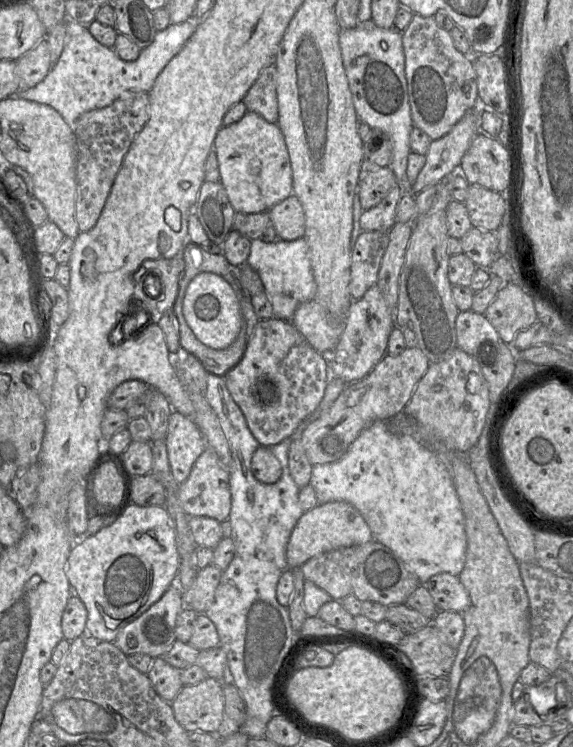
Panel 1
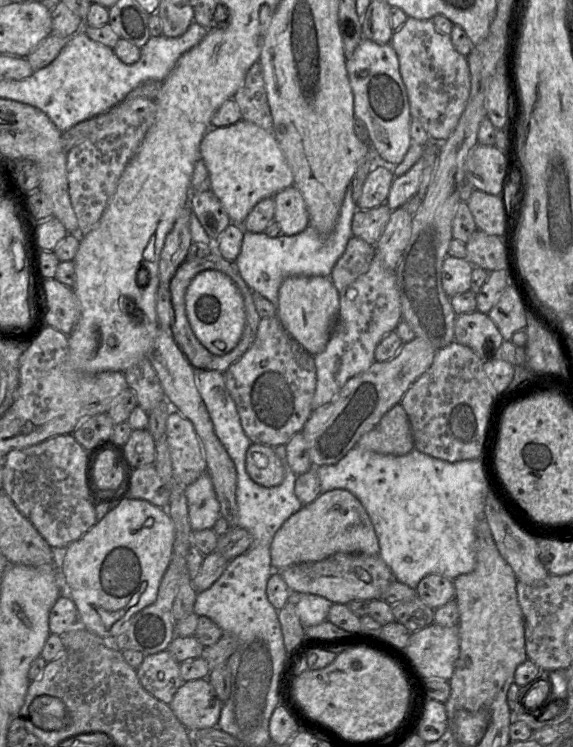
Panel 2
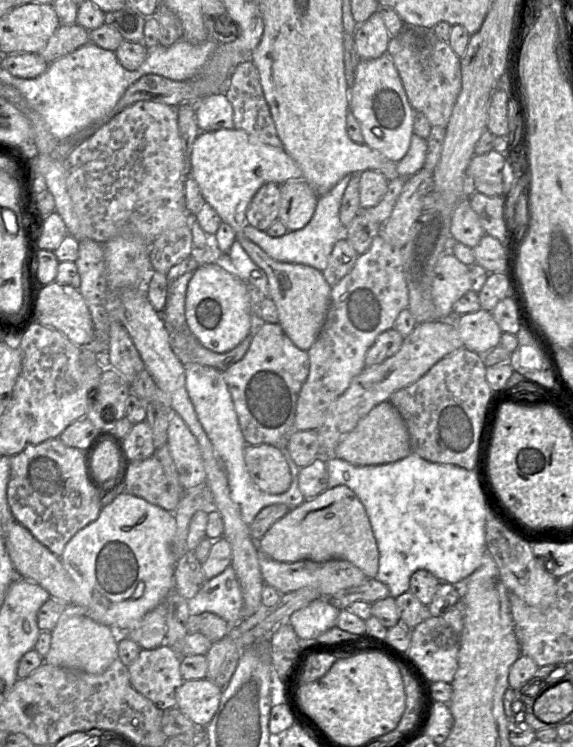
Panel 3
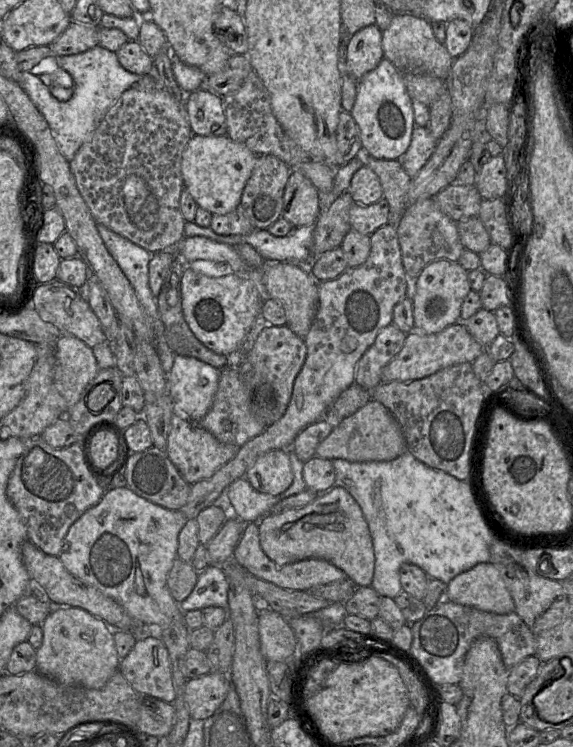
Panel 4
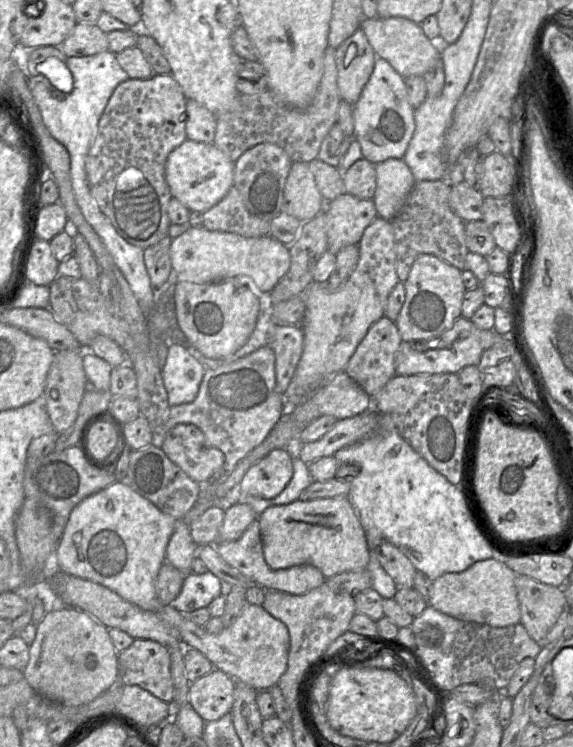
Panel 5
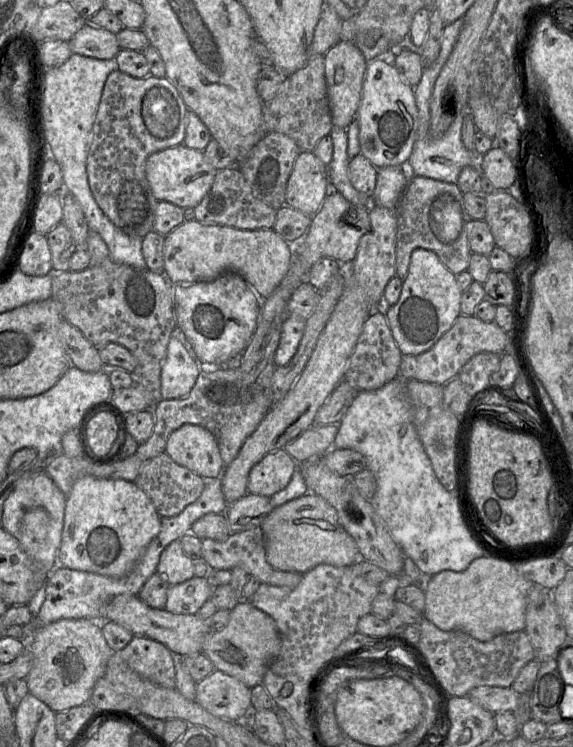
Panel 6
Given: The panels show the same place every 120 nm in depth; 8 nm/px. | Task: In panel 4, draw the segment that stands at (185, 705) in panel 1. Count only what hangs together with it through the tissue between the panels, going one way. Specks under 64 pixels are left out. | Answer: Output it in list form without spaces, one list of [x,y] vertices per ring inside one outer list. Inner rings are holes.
[[[215,671],[188,679],[185,686],[185,702],[190,717],[197,720],[211,717],[225,700],[231,687],[229,675]]]

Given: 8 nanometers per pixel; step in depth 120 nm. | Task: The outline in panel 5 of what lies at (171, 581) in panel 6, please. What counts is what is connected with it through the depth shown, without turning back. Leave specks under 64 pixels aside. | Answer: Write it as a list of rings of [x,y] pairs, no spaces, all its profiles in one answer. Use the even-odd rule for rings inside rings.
[[[179,521],[168,542],[165,561],[182,571],[191,572],[197,544],[193,541],[189,524]]]

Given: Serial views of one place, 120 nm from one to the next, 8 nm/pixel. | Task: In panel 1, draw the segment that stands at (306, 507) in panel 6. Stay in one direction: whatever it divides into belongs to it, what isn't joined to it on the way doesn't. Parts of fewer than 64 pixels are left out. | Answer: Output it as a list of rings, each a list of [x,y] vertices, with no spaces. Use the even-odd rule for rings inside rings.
[[[344,501],[317,505],[303,513],[291,533],[286,548],[287,569],[300,568],[305,562],[320,554],[370,541],[372,541],[372,533],[369,526],[352,505]]]

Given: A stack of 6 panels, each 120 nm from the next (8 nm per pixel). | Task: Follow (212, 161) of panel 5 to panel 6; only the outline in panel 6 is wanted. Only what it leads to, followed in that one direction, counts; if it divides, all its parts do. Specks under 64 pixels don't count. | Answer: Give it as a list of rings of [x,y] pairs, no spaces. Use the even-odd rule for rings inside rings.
[[[183,144],[153,153],[146,161],[146,177],[154,197],[182,209],[194,209],[203,200],[211,189],[216,174],[217,170],[207,161],[203,151]]]

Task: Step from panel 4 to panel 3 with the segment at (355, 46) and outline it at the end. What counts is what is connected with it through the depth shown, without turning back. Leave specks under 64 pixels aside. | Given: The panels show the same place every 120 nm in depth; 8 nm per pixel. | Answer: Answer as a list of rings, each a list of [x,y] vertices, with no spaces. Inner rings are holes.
[[[380,11],[375,12],[354,33],[356,51],[361,60],[377,59],[388,49],[391,38]]]

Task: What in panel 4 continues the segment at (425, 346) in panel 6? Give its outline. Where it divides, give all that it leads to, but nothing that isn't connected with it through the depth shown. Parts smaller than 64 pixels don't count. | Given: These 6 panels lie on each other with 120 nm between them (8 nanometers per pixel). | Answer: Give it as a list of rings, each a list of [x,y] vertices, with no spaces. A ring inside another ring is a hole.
[[[439,259],[426,265],[416,278],[416,291],[413,296],[414,329],[428,334],[443,331],[460,321],[461,307],[471,291],[468,271],[459,262]]]

